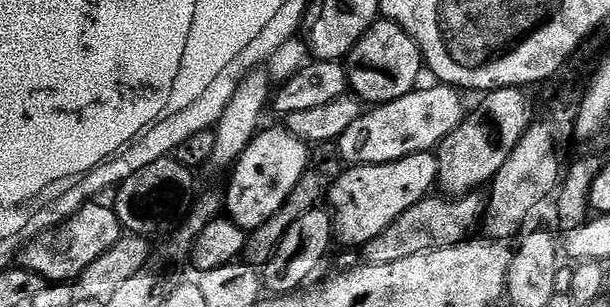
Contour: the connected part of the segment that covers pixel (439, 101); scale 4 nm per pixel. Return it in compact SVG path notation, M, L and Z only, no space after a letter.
M434 82L431 88L419 86L404 94L404 98L396 98L363 111L336 141L341 158L346 159L345 163L350 166L387 164L417 152L437 149L442 140L456 131L468 115L468 107L462 101L462 96L458 88Z

